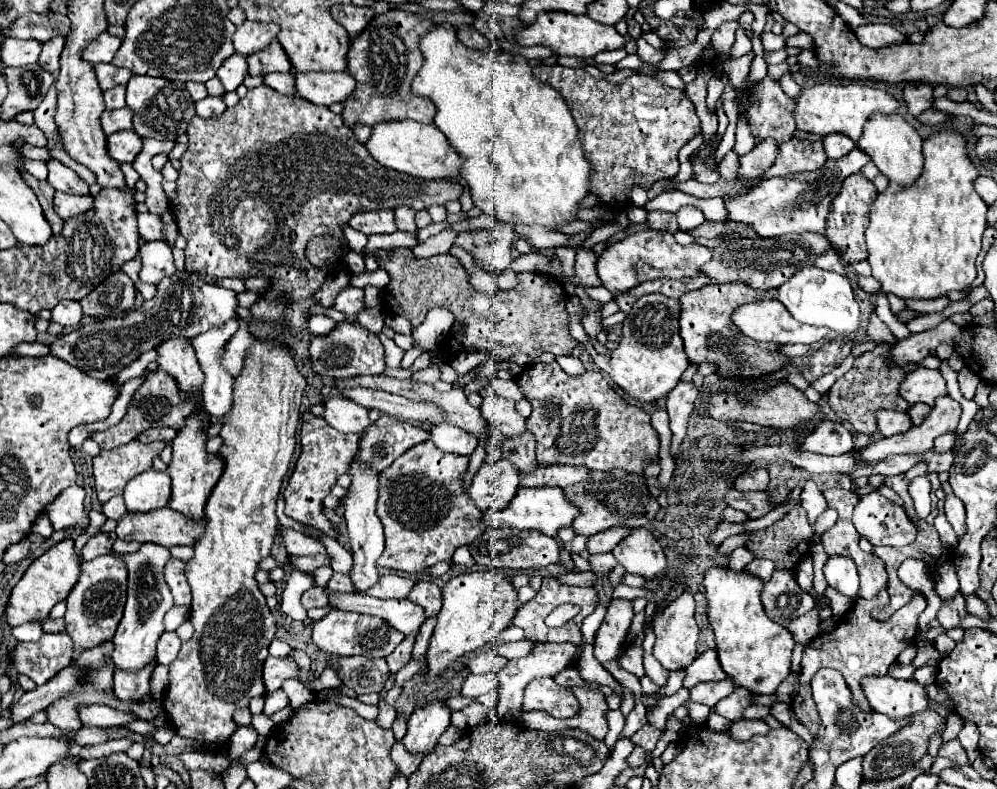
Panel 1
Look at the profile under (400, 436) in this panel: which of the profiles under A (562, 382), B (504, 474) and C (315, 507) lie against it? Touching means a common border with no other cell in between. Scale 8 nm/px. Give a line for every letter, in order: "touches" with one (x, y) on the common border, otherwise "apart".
A: apart
B: apart
C: touches (359, 445)

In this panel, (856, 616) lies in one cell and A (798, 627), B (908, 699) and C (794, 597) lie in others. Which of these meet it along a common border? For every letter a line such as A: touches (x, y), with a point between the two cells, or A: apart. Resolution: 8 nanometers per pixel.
A: touches (813, 638)
B: touches (861, 688)
C: apart

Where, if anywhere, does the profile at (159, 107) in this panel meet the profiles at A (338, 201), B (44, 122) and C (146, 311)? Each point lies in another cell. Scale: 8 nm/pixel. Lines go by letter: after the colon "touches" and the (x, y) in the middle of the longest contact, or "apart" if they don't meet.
A: touches (188, 123)
B: apart
C: apart

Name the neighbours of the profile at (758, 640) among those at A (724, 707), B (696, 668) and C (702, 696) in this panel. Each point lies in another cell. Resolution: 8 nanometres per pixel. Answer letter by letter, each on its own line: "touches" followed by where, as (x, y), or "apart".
A: touches (746, 690)
B: touches (720, 664)
C: touches (731, 681)

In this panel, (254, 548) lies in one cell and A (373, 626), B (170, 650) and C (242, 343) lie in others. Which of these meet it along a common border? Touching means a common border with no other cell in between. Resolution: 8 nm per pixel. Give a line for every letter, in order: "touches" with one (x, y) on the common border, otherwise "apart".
A: apart
B: touches (177, 653)
C: touches (244, 357)

